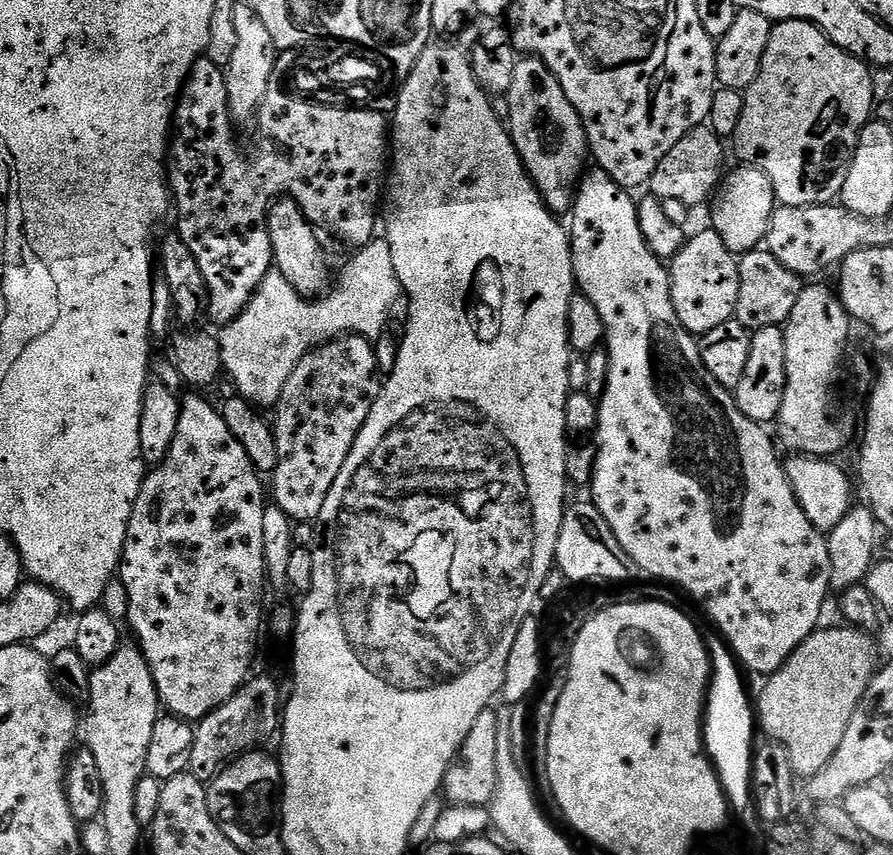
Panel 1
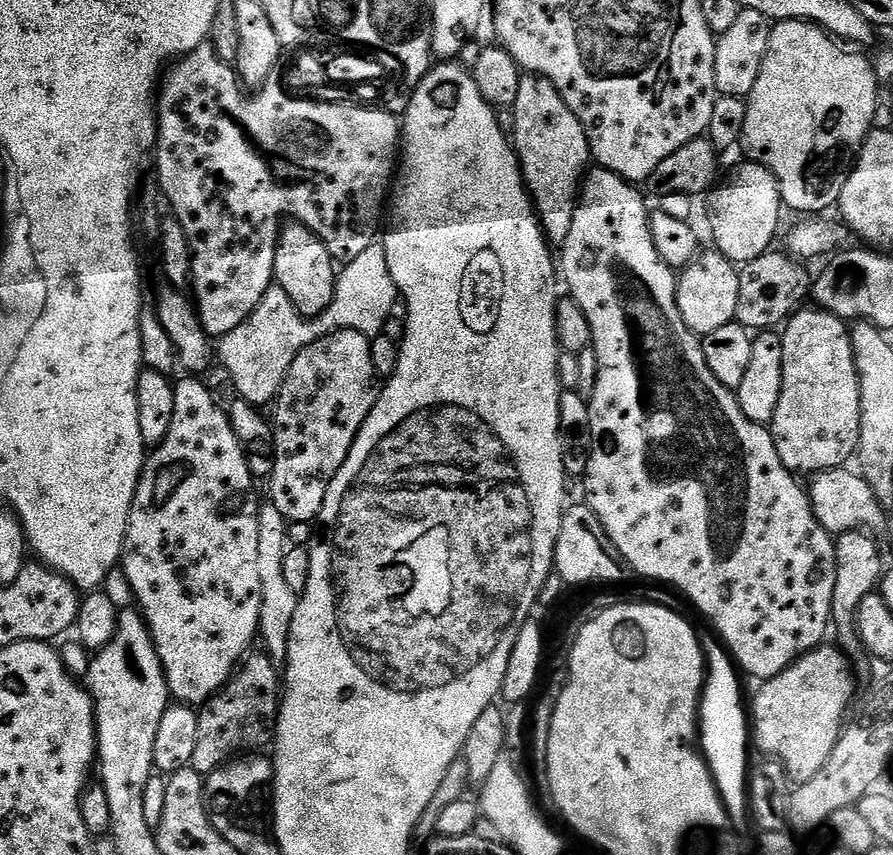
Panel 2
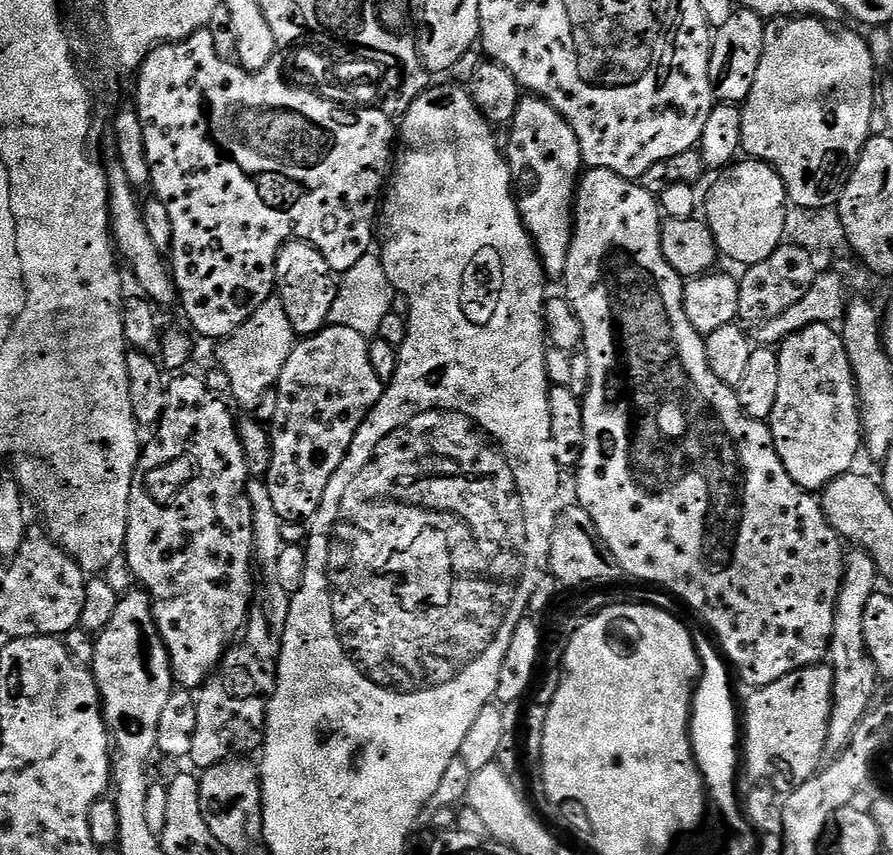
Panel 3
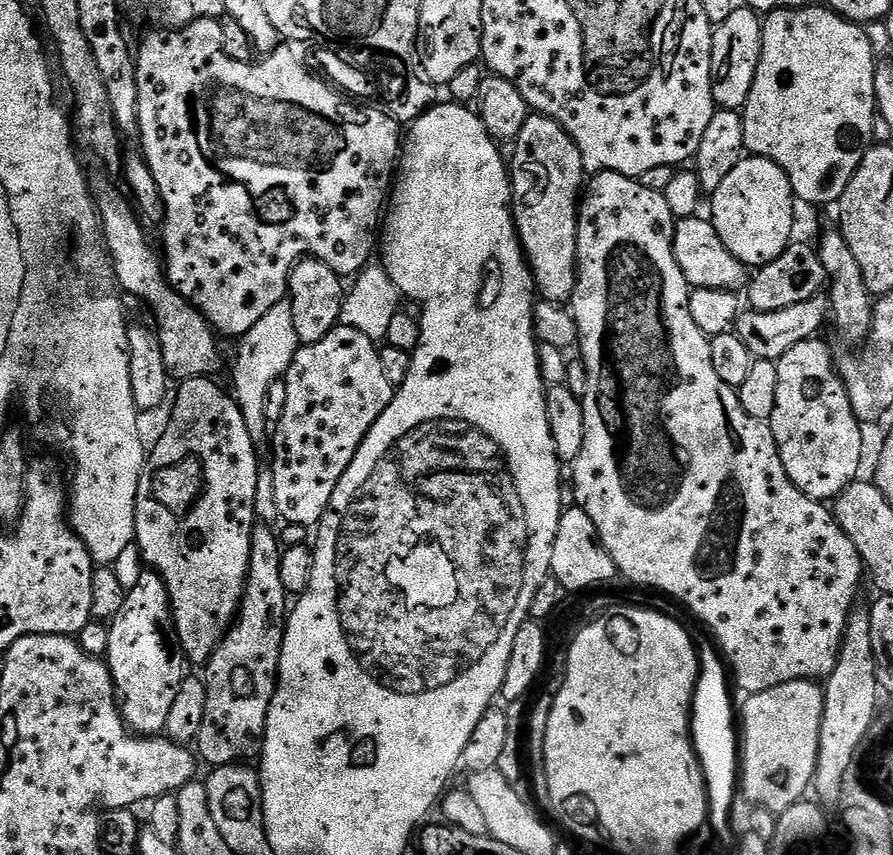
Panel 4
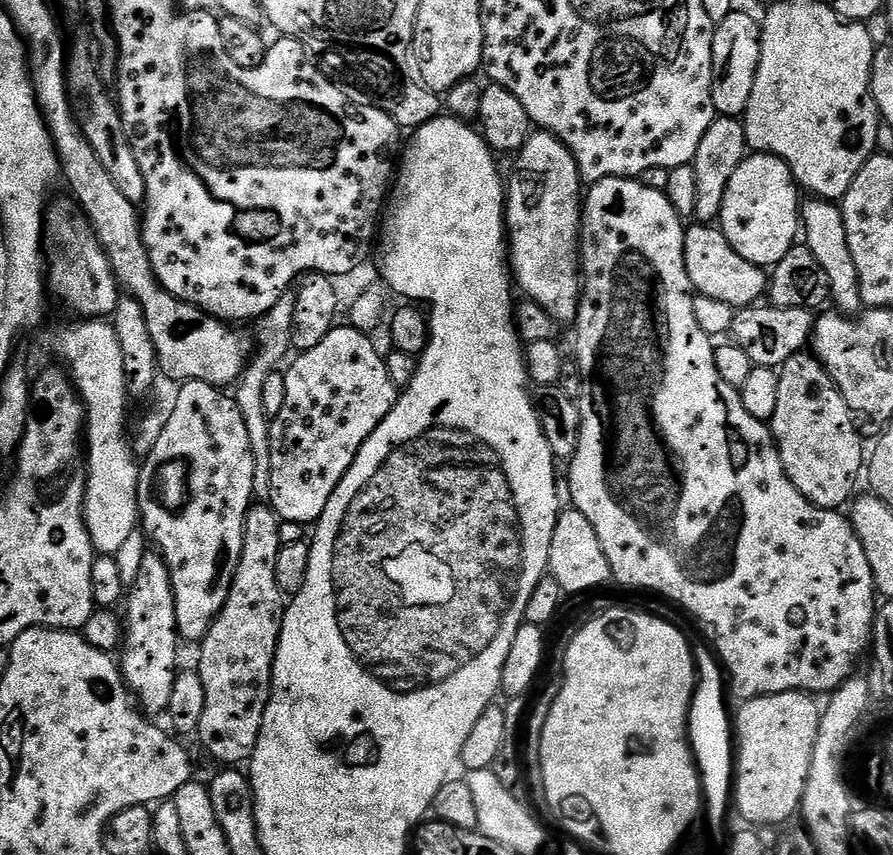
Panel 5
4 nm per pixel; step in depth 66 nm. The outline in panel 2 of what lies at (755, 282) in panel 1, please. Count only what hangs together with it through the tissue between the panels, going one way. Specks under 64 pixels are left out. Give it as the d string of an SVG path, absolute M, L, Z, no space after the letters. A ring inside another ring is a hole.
M769 250L756 261L743 265L739 269L740 289L735 323L749 330L772 330L783 325L809 299L813 277L808 276L803 267L807 268L797 257L784 250Z

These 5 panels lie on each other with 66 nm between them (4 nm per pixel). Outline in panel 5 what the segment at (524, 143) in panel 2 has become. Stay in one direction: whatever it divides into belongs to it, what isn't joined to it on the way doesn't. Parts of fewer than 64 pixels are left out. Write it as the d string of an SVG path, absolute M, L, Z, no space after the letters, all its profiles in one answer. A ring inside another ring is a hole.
M543 130L533 131L515 160L516 173L506 184L506 247L510 253L510 271L527 299L538 302L561 325L571 325L580 309L582 291L580 171L567 146Z

